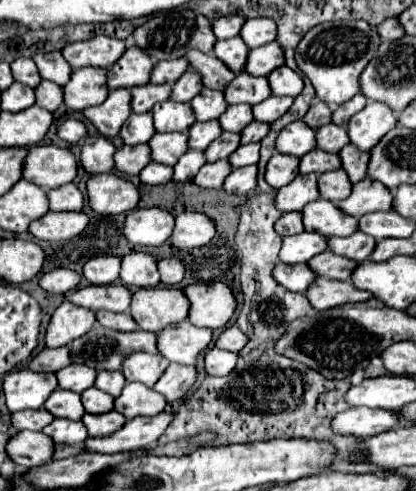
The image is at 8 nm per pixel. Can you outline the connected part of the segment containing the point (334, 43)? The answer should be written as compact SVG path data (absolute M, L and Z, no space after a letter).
M365 20L323 22L319 26L313 26L303 36L303 40L297 46L295 60L297 60L297 68L311 80L317 98L327 104L339 106L351 100L361 90L359 76L377 54L379 44L381 44L381 36L377 34L377 28Z

